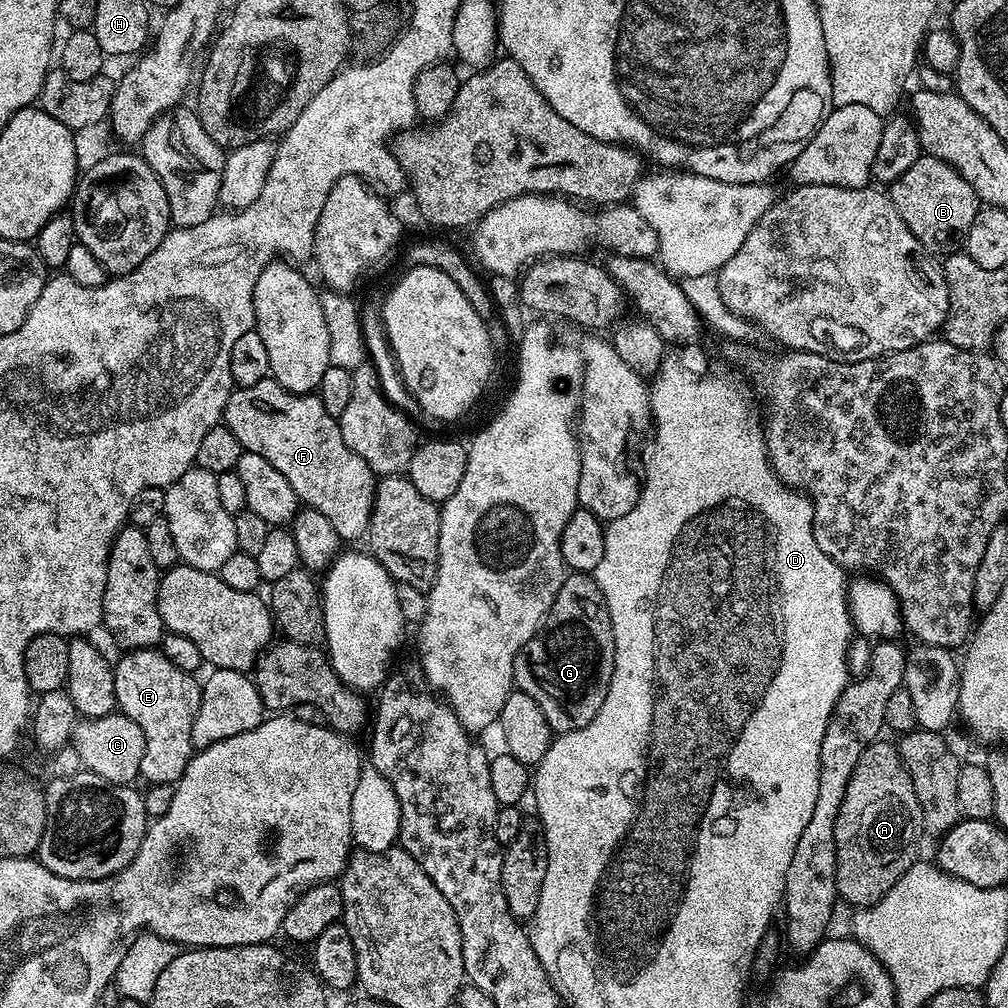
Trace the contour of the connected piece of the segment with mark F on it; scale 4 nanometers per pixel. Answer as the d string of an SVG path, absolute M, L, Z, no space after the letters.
M271 378L254 382L254 386L233 390L224 407L222 424L232 431L234 438L238 438L243 451L262 454L262 458L266 458L274 470L280 471L286 477L286 482L290 482L297 501L324 515L341 541L356 540L359 536L361 539L367 533L372 503L376 497L377 477L370 466L366 466L366 462L362 462L362 458L358 458L358 454L346 446L339 419L326 414L326 406L322 406L319 395L287 392L277 380Z

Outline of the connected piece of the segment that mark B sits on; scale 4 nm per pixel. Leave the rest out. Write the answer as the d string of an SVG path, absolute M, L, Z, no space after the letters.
M921 154L918 162L902 174L902 178L895 180L887 189L888 196L894 202L894 210L902 214L902 222L918 238L918 242L929 250L935 248L951 249L965 239L970 230L970 222L980 212L982 202L976 197L976 192L944 160L939 160L927 154Z

